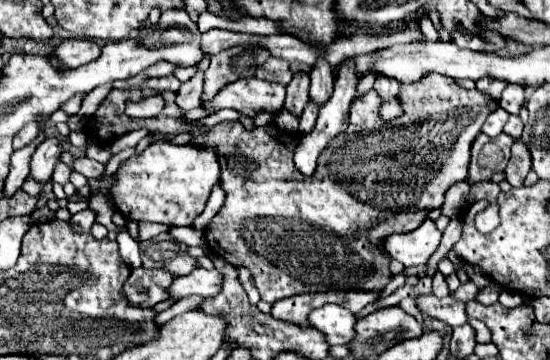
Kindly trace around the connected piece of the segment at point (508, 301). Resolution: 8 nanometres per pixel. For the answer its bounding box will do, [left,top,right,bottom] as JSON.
[498,290,524,308]

